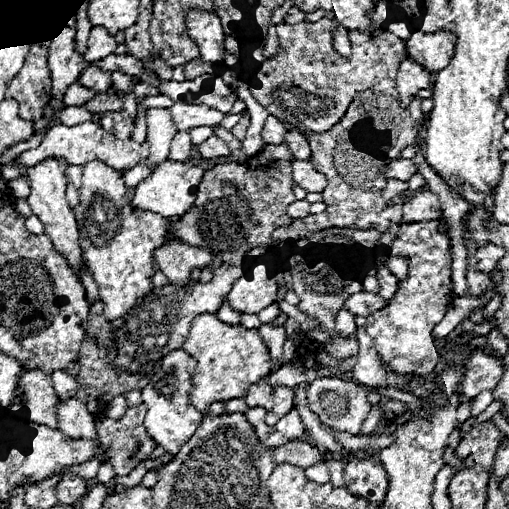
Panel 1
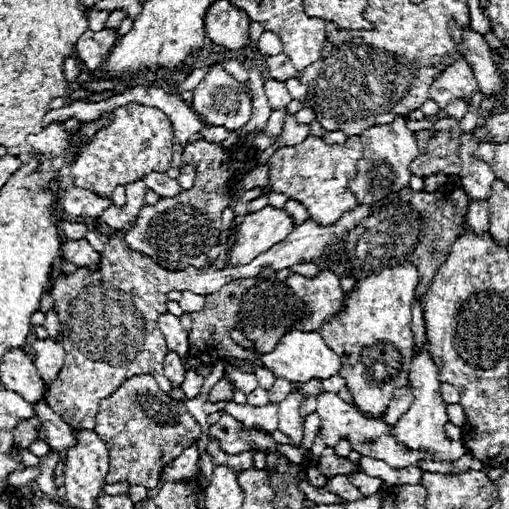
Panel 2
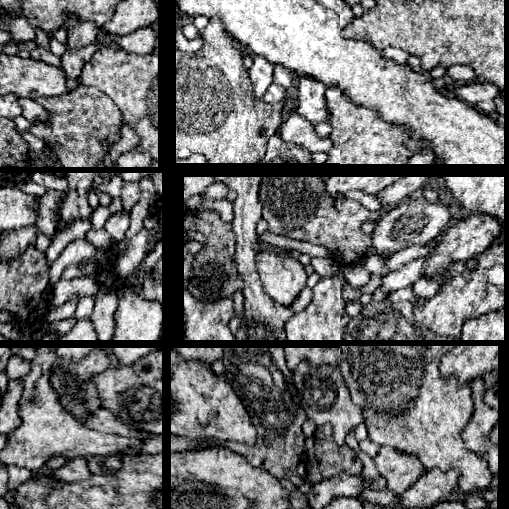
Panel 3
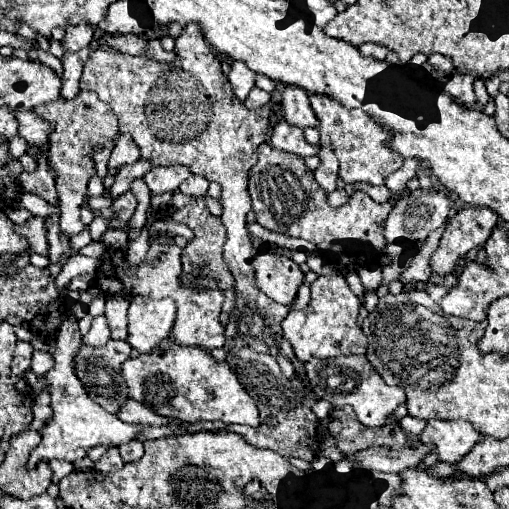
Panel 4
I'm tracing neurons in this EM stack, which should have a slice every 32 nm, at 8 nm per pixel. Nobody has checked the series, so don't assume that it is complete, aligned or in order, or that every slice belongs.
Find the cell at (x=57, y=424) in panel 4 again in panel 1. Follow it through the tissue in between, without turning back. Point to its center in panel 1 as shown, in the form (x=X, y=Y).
(x=48, y=181)

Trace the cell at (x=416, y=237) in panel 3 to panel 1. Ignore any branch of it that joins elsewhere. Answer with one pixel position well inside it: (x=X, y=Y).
(x=342, y=404)

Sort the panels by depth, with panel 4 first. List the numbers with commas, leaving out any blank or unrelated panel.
4, 3, 2, 1

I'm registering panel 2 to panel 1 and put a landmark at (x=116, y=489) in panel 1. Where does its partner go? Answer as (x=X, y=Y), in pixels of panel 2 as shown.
(x=462, y=110)

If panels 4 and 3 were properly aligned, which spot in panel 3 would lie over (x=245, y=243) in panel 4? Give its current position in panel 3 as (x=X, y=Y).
(x=254, y=250)

